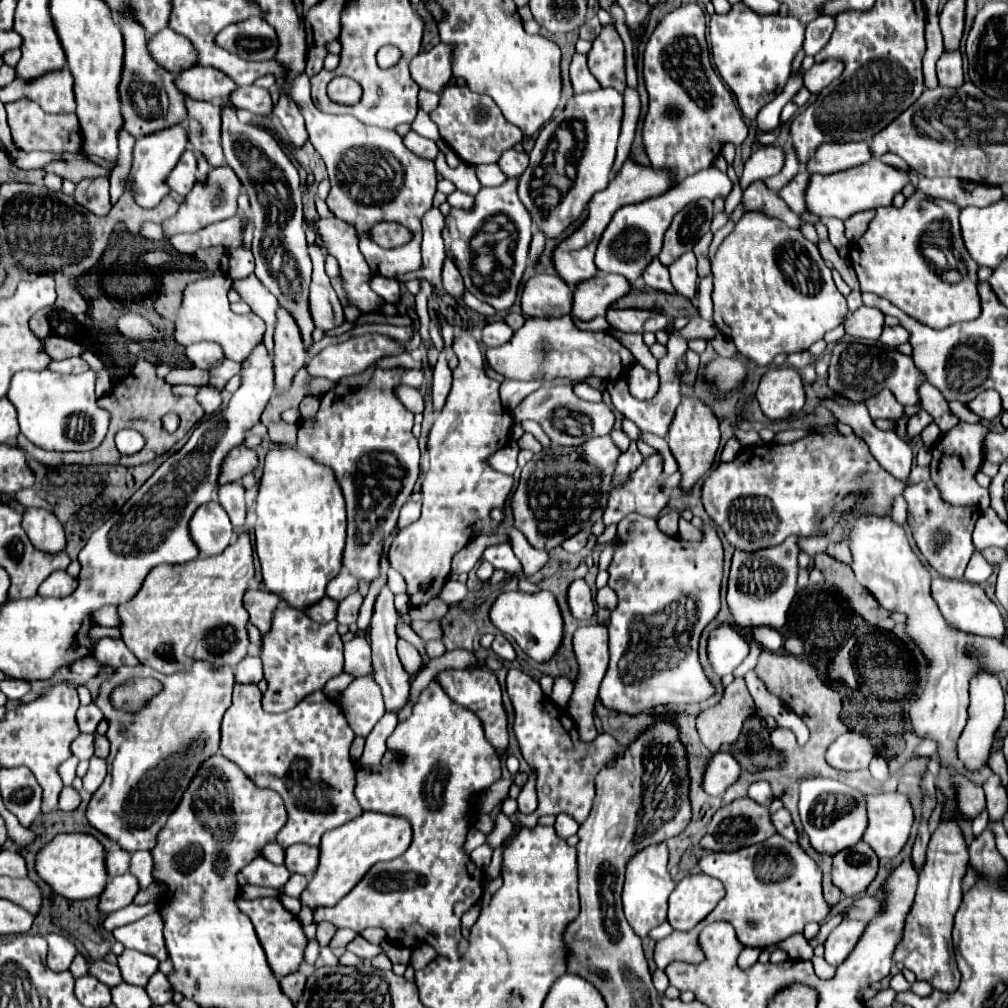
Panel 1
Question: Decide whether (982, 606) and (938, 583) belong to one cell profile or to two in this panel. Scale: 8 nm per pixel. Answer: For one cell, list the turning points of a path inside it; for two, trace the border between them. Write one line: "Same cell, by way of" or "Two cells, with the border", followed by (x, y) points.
Same cell, by way of (960, 603)

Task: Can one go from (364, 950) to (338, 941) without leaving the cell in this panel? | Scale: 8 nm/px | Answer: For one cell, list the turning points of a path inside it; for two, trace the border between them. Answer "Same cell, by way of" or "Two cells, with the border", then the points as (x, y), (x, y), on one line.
Two cells, with the border (346, 948), (347, 944), (350, 944), (359, 934)

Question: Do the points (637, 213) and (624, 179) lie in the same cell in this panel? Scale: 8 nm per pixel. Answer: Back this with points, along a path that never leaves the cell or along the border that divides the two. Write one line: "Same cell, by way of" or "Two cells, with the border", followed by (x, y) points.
Two cells, with the border (603, 233), (619, 208), (629, 204), (638, 204), (643, 202), (643, 200), (653, 198), (653, 196), (659, 196), (659, 194), (662, 194), (670, 187)

